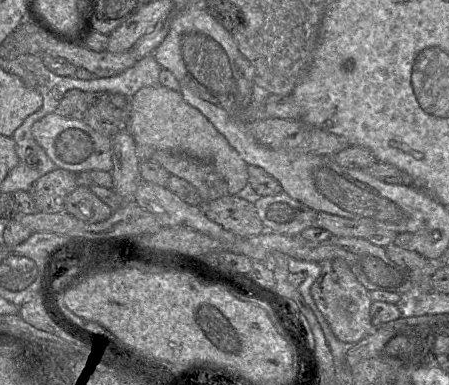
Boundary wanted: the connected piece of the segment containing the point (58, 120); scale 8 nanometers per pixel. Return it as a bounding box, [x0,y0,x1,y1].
[32,112,112,172]

